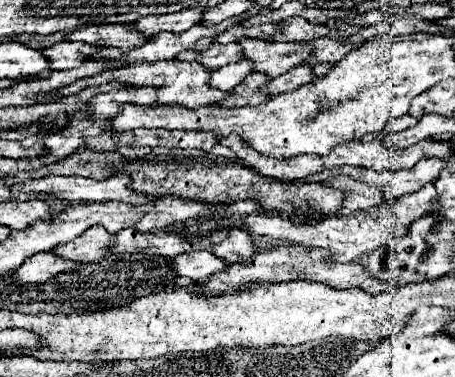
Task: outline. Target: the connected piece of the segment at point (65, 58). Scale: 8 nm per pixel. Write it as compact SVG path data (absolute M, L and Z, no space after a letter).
M63 41L45 49L43 55L51 61L51 69L71 69L71 67L83 65L83 61L87 61L97 51L99 49L95 45Z

